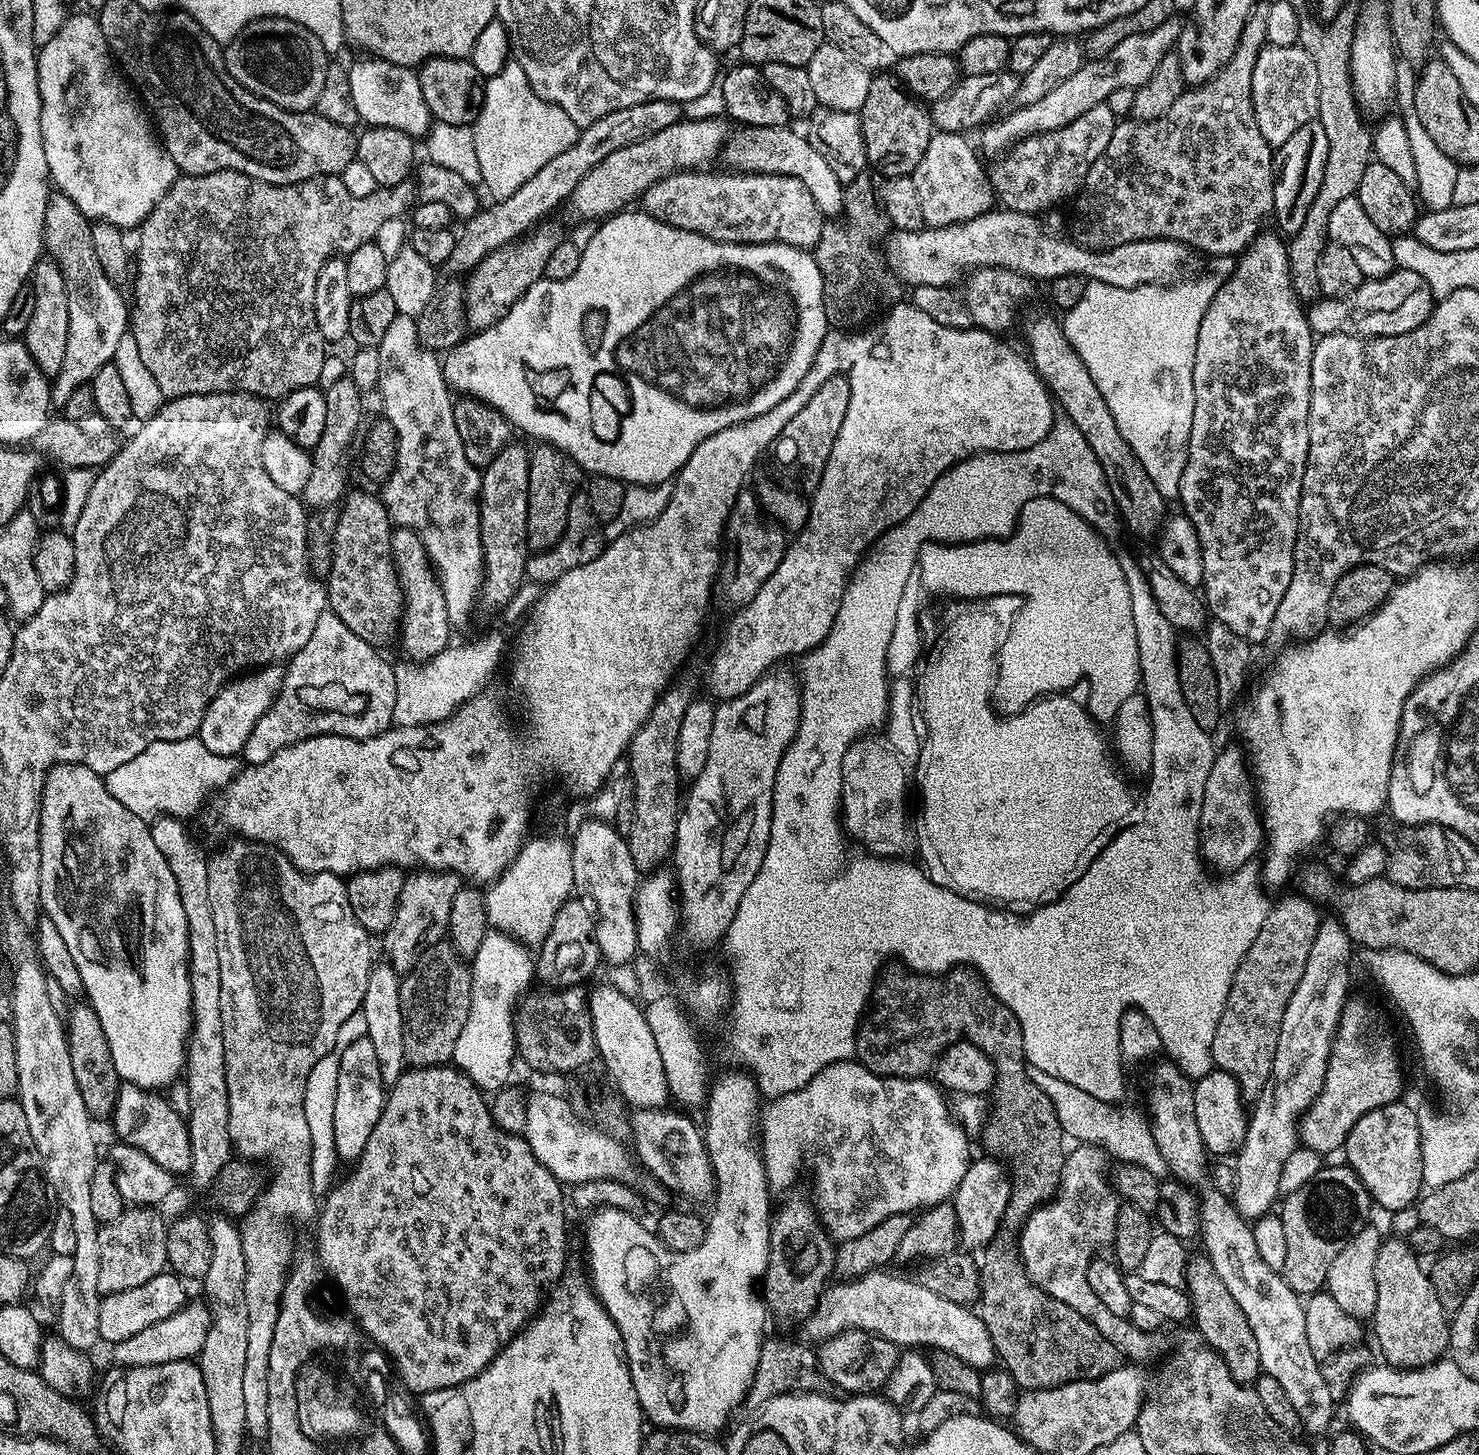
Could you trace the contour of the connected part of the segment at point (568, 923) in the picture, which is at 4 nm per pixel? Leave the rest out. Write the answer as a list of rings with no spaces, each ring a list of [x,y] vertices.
[[[571,898],[554,914],[554,922],[549,936],[538,948],[535,957],[535,979],[549,989],[574,988],[583,985],[596,972],[596,967],[602,964],[602,957],[596,941],[596,922],[594,912],[583,899]]]

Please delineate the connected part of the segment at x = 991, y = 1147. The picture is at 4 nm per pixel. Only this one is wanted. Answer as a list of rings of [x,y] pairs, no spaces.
[[[908,970],[887,972],[877,979],[874,989],[875,999],[880,999],[880,1005],[871,1011],[869,1006],[862,1006],[860,1016],[856,1016],[858,1029],[853,1030],[852,1037],[857,1061],[879,1076],[886,1076],[884,1044],[888,1044],[892,1036],[884,1036],[884,1032],[892,1028],[892,1024],[888,1024],[892,1004],[896,1004],[896,1016],[900,1016],[900,1004],[916,1004],[916,1000],[920,1000],[920,1008],[928,1008],[928,1028],[936,1028],[936,1024],[964,1028],[967,1040],[979,1044],[982,1054],[990,1058],[996,1071],[996,1082],[990,1089],[990,1111],[984,1122],[982,1137],[984,1148],[988,1151],[985,1153],[1004,1162],[1012,1160],[1012,1193],[1004,1211],[1003,1223],[1012,1230],[1019,1229],[1035,1208],[1048,1203],[1060,1189],[1066,1155],[1066,1137],[1060,1129],[1058,1114],[1054,1114],[1050,1098],[1042,1094],[1025,1061],[1024,1027],[1019,1015],[997,1000],[987,984],[980,980],[976,982],[966,970],[954,970],[943,978],[932,974],[913,974]]]

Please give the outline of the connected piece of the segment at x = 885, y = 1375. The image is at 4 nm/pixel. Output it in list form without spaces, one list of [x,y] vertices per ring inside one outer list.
[[[850,1328],[847,1332],[831,1336],[818,1348],[822,1374],[833,1389],[841,1388],[836,1390],[844,1394],[872,1394],[883,1389],[900,1354],[901,1349],[894,1342],[875,1336],[873,1332],[863,1332],[857,1328]]]

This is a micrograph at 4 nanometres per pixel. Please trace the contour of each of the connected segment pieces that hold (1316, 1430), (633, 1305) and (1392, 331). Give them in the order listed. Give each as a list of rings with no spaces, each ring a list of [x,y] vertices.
[[[1211,1191],[1203,1193],[1200,1201],[1199,1235],[1202,1240],[1204,1236],[1203,1251],[1210,1258],[1214,1270],[1218,1270],[1218,1278],[1222,1278],[1226,1290],[1230,1290],[1234,1302],[1242,1306],[1250,1330],[1254,1330],[1263,1375],[1274,1378],[1282,1385],[1282,1390],[1286,1390],[1300,1419],[1301,1429],[1312,1436],[1320,1436],[1332,1424],[1334,1398],[1330,1386],[1326,1386],[1326,1378],[1322,1378],[1321,1361],[1314,1350],[1310,1350],[1306,1338],[1304,1300],[1284,1281],[1277,1269],[1266,1266],[1254,1242],[1252,1224],[1240,1215],[1235,1203],[1223,1192]]]
[[[747,1071],[732,1072],[729,1076],[720,1076],[711,1081],[706,1111],[703,1113],[705,1124],[702,1124],[702,1135],[704,1145],[708,1151],[708,1157],[712,1160],[714,1173],[714,1203],[711,1205],[712,1217],[706,1220],[702,1246],[698,1250],[686,1250],[675,1252],[660,1242],[655,1231],[648,1228],[631,1212],[622,1209],[608,1207],[597,1207],[587,1218],[588,1220],[588,1269],[593,1292],[596,1293],[602,1306],[610,1314],[610,1318],[618,1326],[624,1343],[624,1353],[630,1366],[630,1378],[634,1382],[634,1390],[638,1394],[640,1409],[644,1411],[653,1425],[661,1428],[670,1428],[677,1432],[702,1432],[705,1434],[720,1434],[724,1427],[729,1427],[728,1419],[732,1416],[735,1408],[743,1405],[744,1399],[748,1397],[748,1391],[754,1380],[754,1374],[758,1370],[758,1358],[766,1339],[764,1333],[764,1316],[766,1317],[766,1305],[758,1295],[758,1282],[763,1281],[764,1271],[768,1265],[770,1254],[770,1230],[772,1229],[772,1214],[774,1211],[774,1193],[768,1186],[766,1170],[764,1169],[764,1158],[760,1155],[760,1141],[758,1139],[758,1125],[762,1111],[762,1097]]]
[[[1400,268],[1377,280],[1365,279],[1358,290],[1345,296],[1317,299],[1307,314],[1308,324],[1317,337],[1339,332],[1347,336],[1397,336],[1422,326],[1433,307],[1434,297],[1426,278],[1414,274],[1414,270]]]

